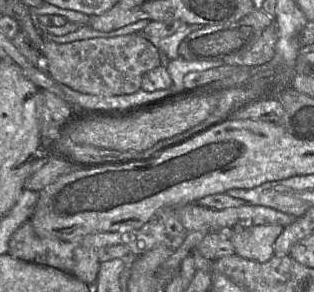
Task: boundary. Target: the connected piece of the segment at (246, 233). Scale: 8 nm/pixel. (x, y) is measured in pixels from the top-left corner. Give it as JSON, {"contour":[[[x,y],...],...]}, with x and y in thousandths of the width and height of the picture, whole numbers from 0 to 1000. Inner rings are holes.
{"contour":[[[831,771],[780,781],[752,801],[736,832],[748,870],[825,901],[857,894],[873,873],[873,836],[904,788],[892,771]]]}

